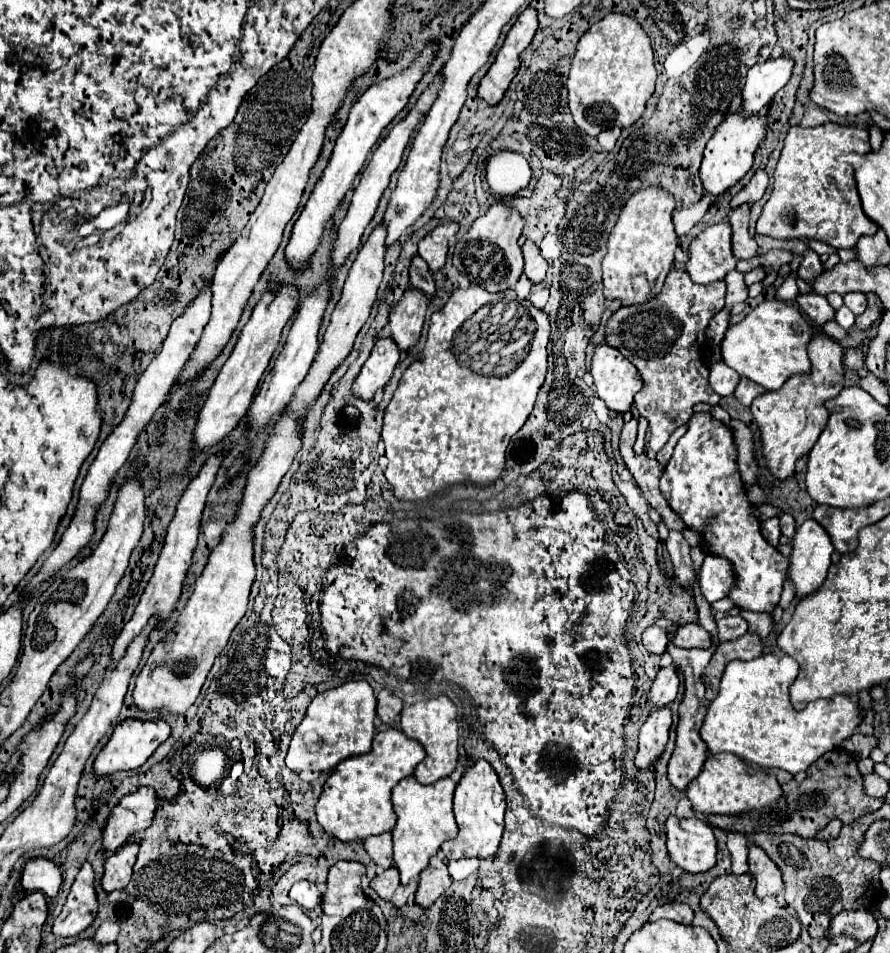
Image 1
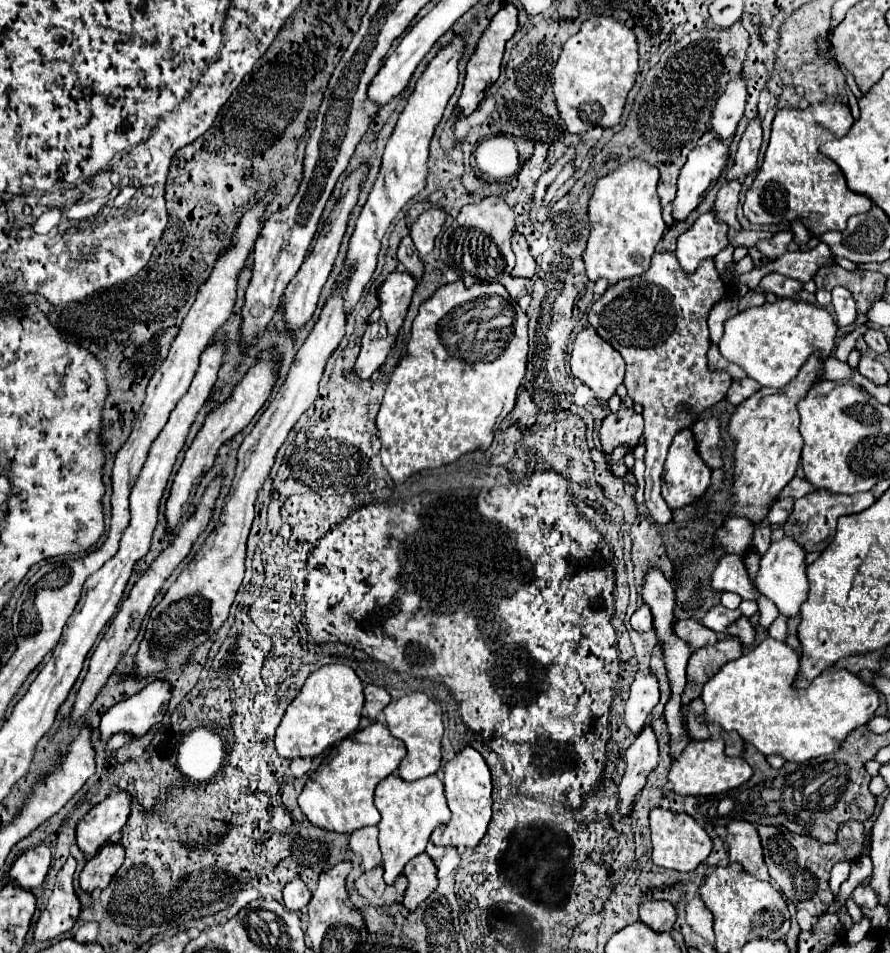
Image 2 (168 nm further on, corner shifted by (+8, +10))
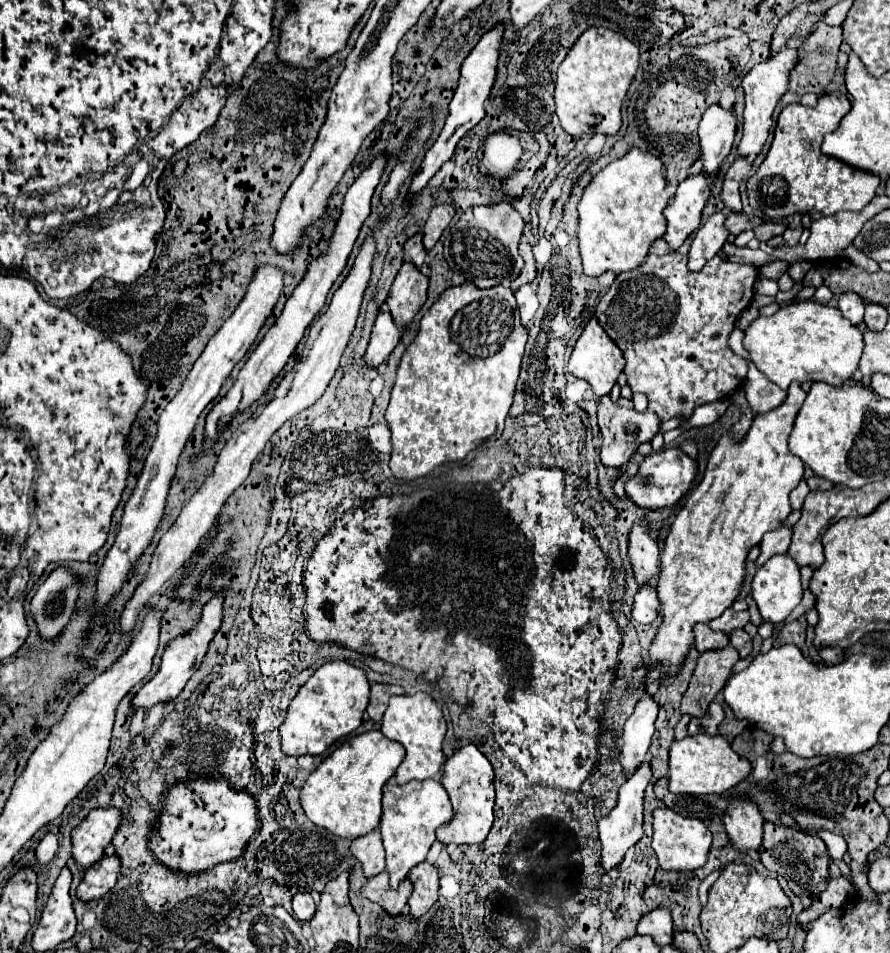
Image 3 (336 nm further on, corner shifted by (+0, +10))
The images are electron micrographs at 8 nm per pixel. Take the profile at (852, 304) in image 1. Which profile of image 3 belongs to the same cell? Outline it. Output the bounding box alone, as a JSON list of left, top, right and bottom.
[838,293,864,325]

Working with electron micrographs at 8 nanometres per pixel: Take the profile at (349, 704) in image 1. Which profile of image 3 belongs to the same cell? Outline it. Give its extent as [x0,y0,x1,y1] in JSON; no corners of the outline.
[280,661,370,757]

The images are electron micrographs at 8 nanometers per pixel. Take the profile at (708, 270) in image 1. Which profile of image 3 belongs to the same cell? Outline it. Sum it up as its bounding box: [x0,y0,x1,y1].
[688,211,728,271]

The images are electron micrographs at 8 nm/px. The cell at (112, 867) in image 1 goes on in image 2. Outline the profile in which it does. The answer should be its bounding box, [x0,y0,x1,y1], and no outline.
[80,843,124,893]

